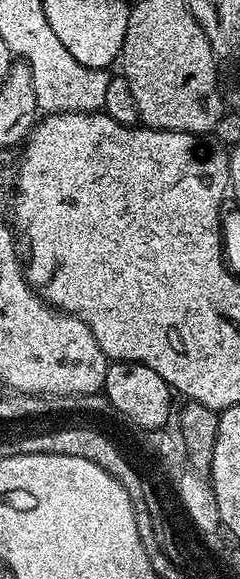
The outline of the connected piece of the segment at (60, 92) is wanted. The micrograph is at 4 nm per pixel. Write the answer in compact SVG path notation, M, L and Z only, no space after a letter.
M34 44L38 52L34 52L32 70L32 86L36 90L36 102L43 113L56 112L100 112L104 109L104 97L108 91L111 73L104 68L78 68L80 62L74 64L76 58L64 50L61 44Z

